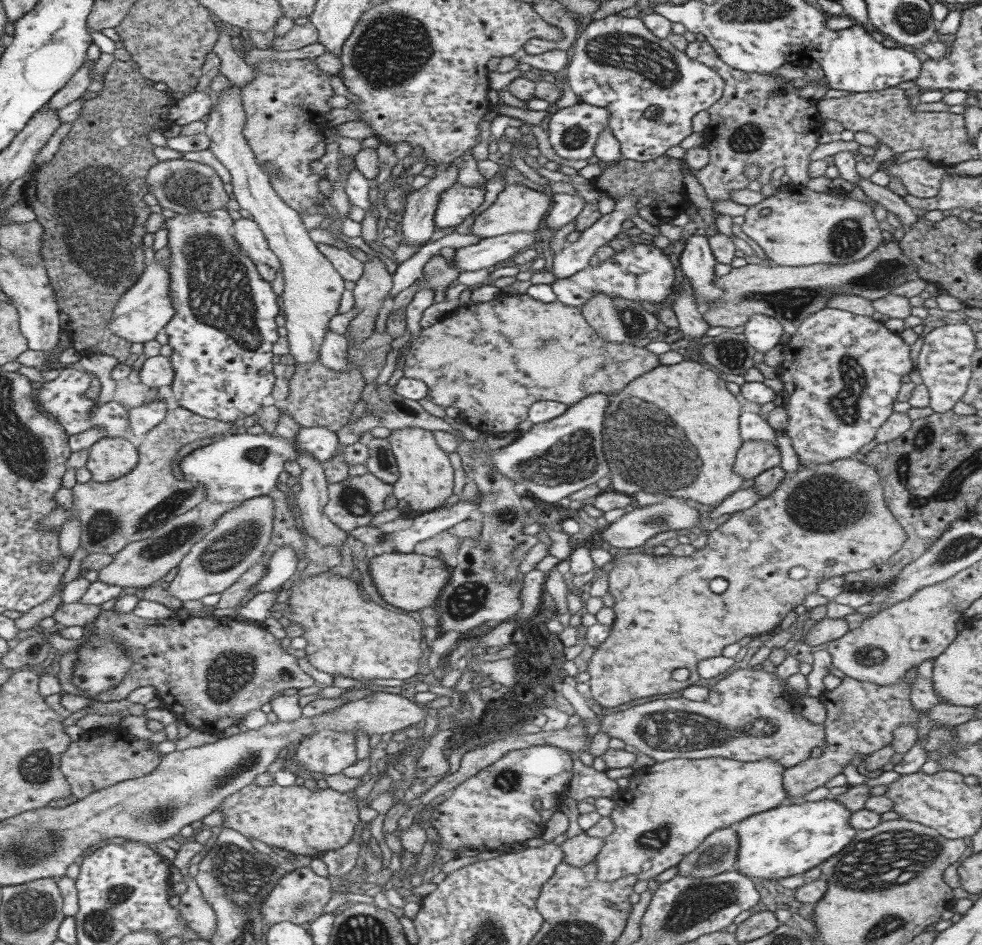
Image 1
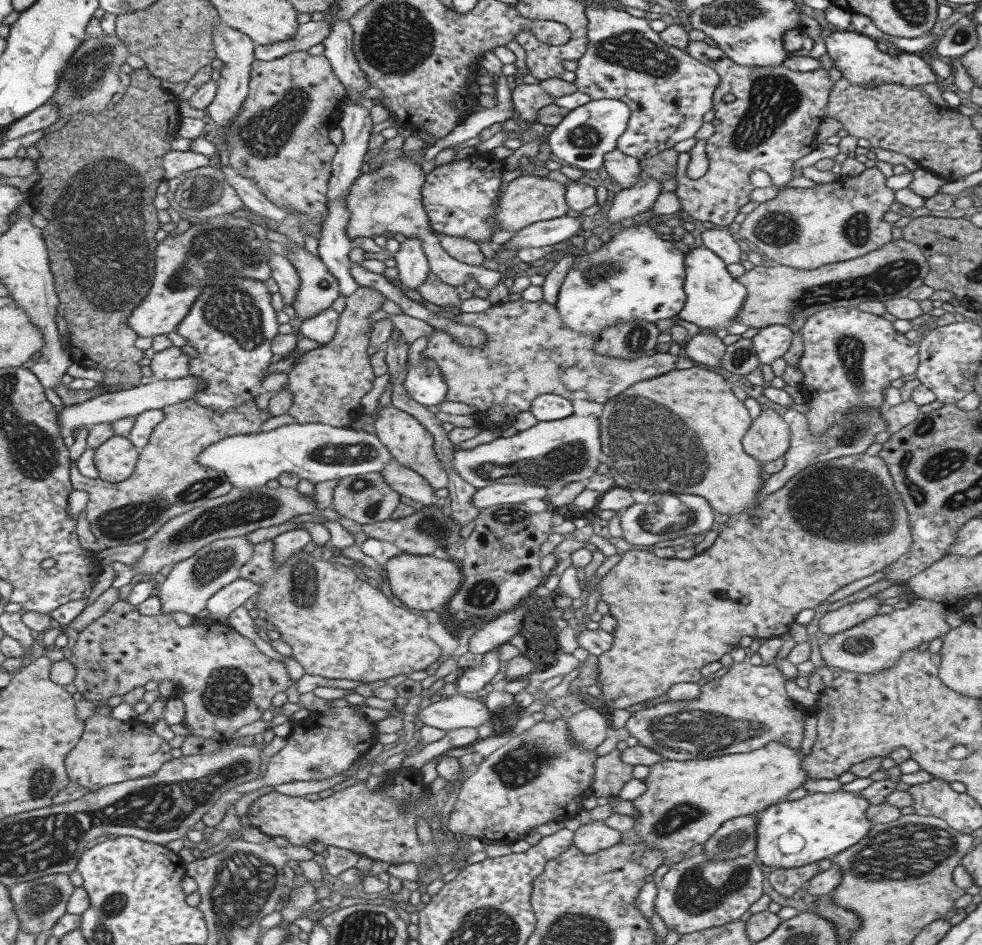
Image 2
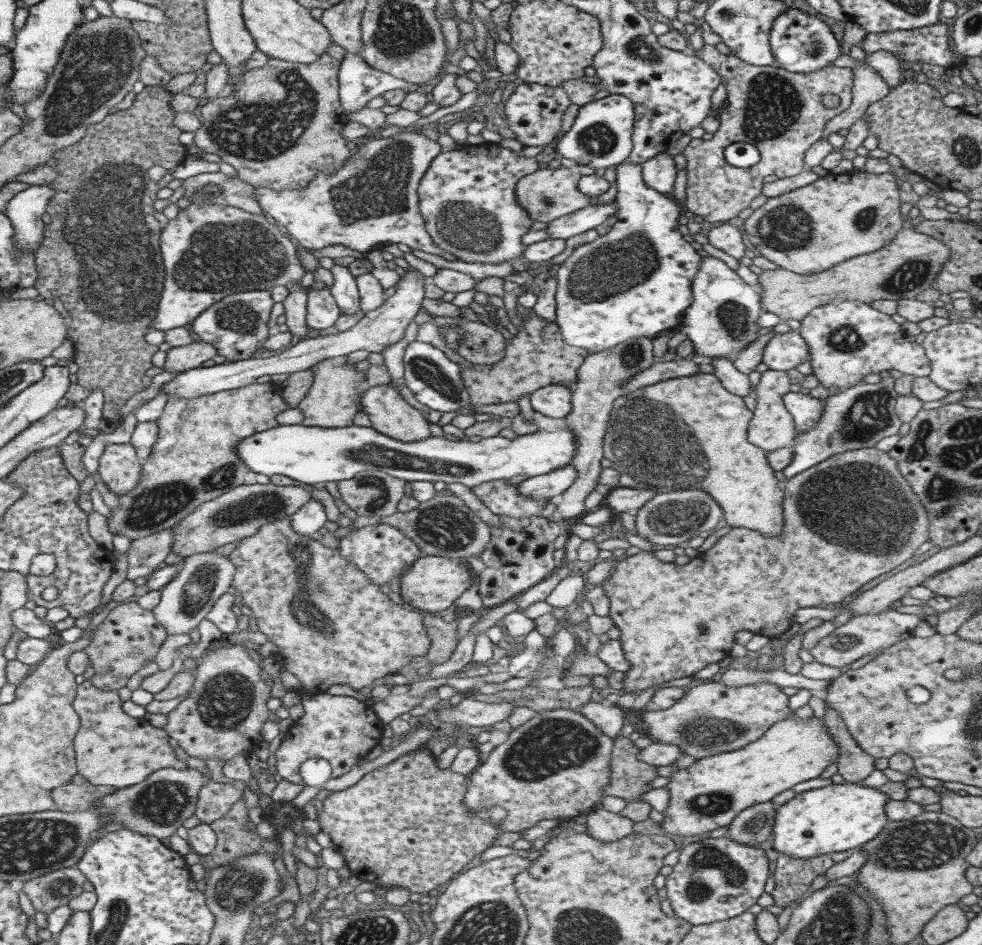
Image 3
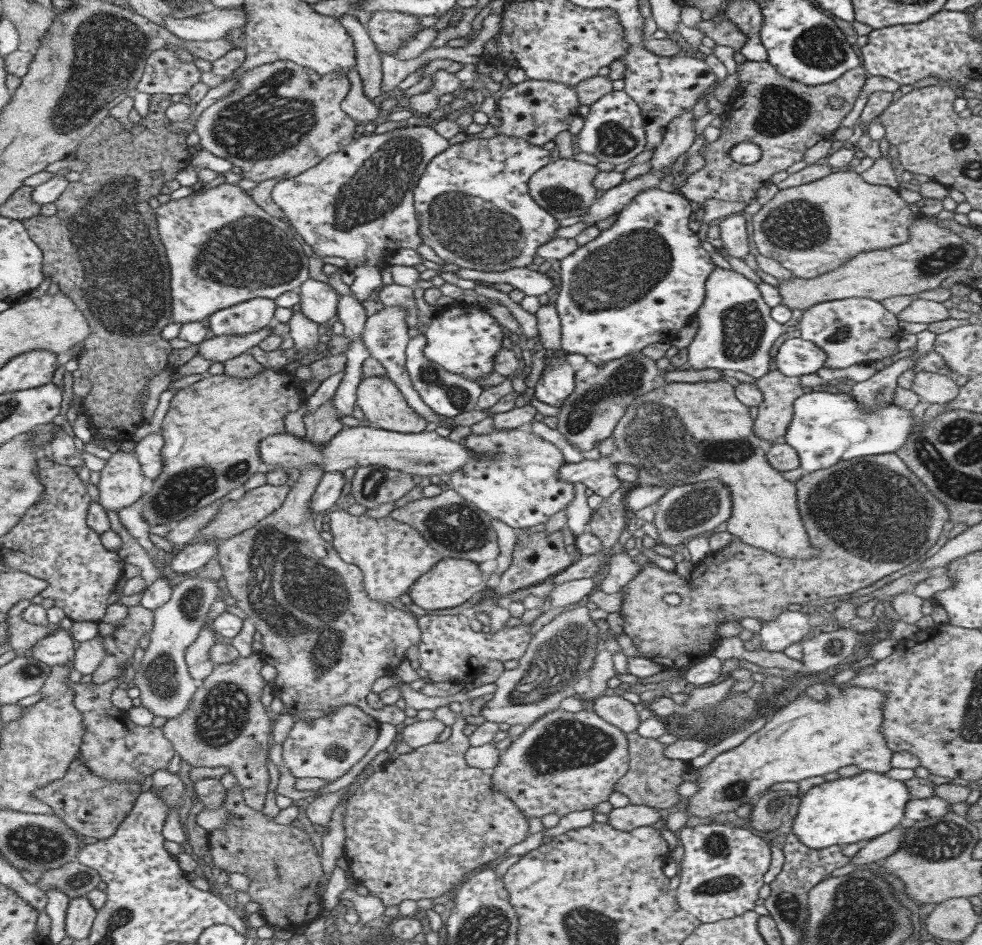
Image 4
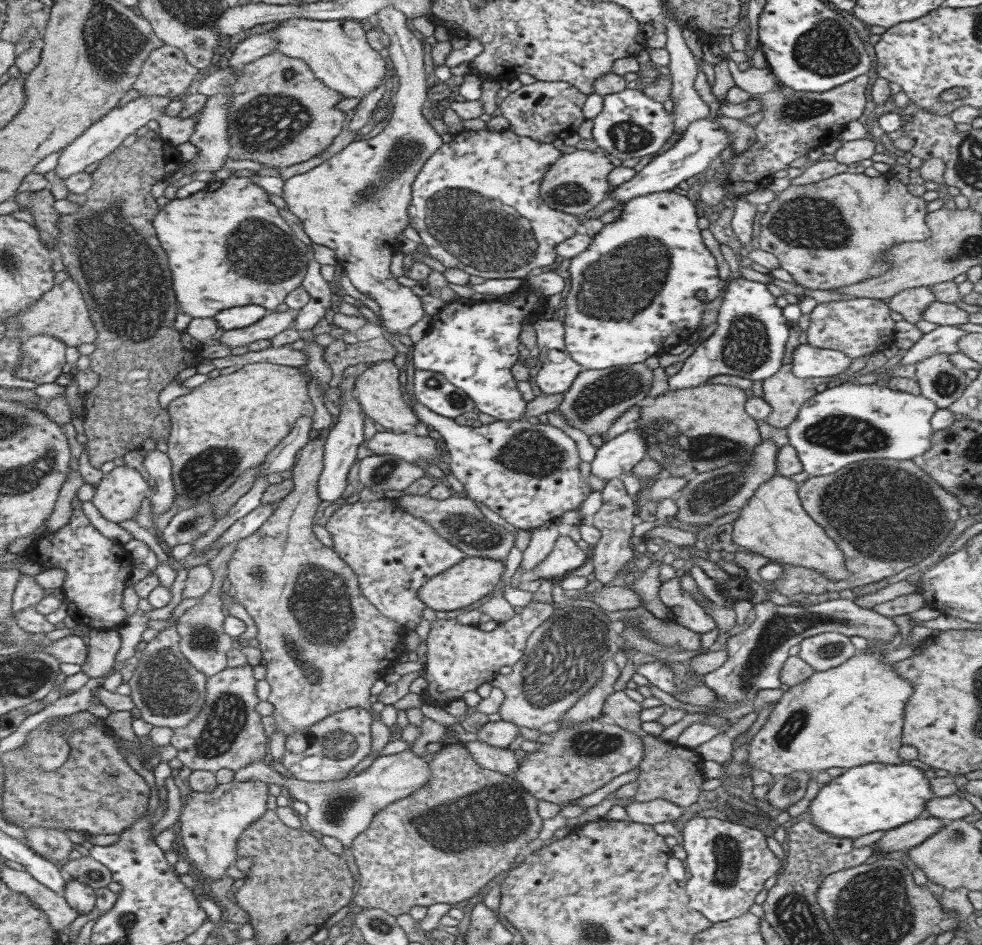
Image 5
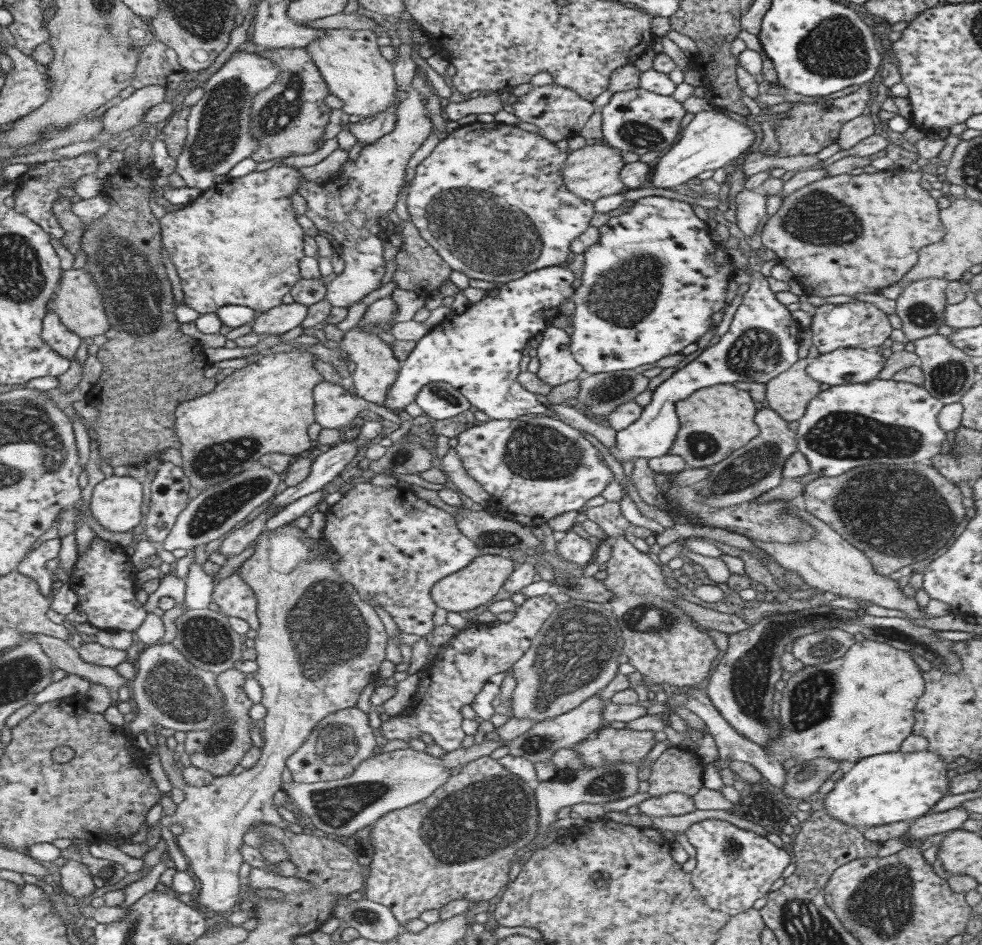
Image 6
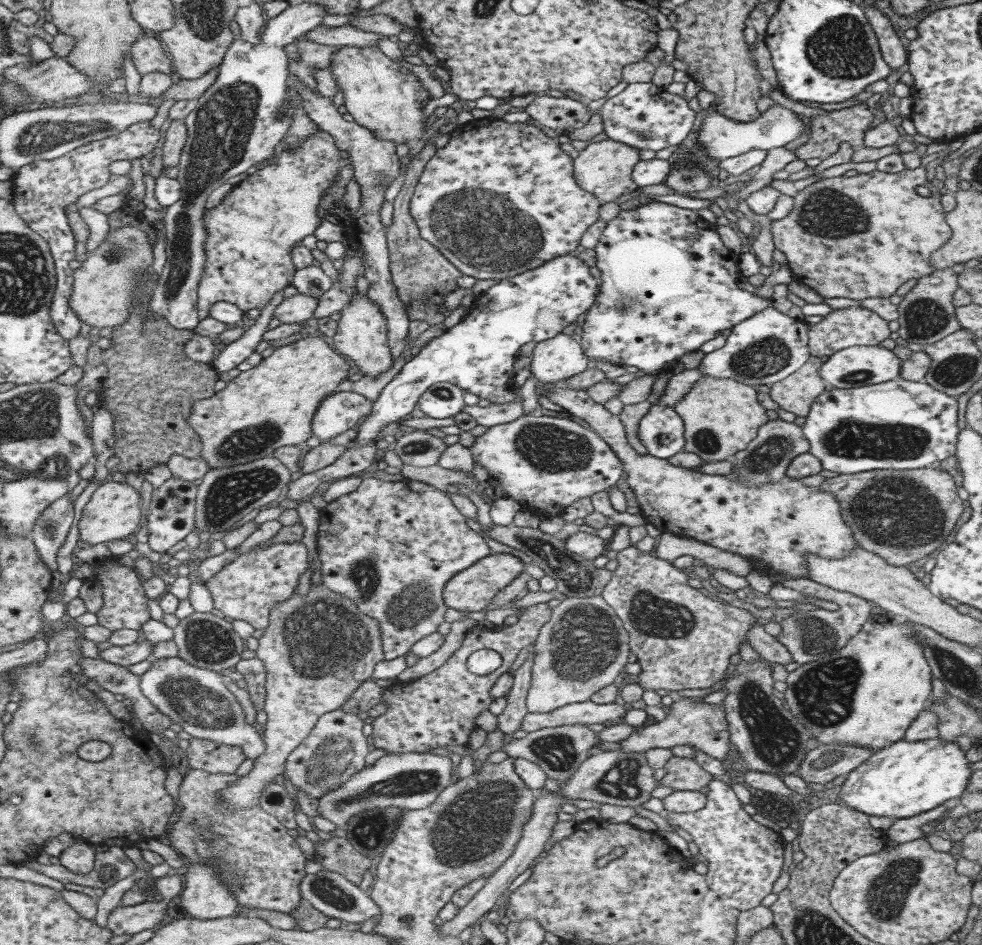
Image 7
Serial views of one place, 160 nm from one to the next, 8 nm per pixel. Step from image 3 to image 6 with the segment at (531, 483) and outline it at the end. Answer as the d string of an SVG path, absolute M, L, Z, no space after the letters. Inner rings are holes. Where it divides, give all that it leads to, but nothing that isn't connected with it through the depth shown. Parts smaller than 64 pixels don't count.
M749 266L748 269L751 275L748 290L742 294L741 303L734 310L727 331L711 347L698 351L693 360L656 386L652 390L650 401L643 407L641 416L627 428L616 432L615 446L609 448L609 453L618 463L633 463L637 458L651 459L668 454L679 429L674 402L711 385L732 382L766 383L797 360L797 344L802 326L791 319L785 305L775 299L765 277Z

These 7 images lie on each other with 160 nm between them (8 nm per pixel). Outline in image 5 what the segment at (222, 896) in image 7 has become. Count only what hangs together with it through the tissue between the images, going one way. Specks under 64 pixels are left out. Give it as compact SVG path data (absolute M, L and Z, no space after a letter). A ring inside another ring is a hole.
M319 430L318 432L317 437L307 440L307 443L298 452L299 458L297 458L297 462L293 466L290 479L293 482L293 490L278 501L277 506L270 512L270 515L248 537L238 540L226 567L226 577L231 586L232 602L240 604L254 620L256 628L254 638L258 642L257 648L262 656L260 664L266 668L264 679L268 682L269 688L271 688L271 693L266 702L271 703L274 708L270 715L275 720L275 730L283 732L286 738L290 734L304 732L308 726L341 710L355 707L364 709L374 707L369 702L371 684L375 680L381 679L386 674L386 669L393 667L398 662L397 655L400 653L402 634L404 633L402 626L399 626L394 620L383 616L360 593L358 580L354 572L337 557L337 554L331 548L323 546L311 531L311 526L314 524L313 516L315 516L317 505L320 503L319 498L317 498L316 485L322 470L323 444L325 443L325 434L327 434L328 430ZM232 780L229 783L217 784L209 792L190 791L186 796L187 803L180 809L181 814L177 818L181 823L181 844L185 848L187 858L205 876L204 884L210 885L208 878L220 879L226 875L225 869L229 865L238 864L236 842L243 830L267 810L267 795L265 782Z

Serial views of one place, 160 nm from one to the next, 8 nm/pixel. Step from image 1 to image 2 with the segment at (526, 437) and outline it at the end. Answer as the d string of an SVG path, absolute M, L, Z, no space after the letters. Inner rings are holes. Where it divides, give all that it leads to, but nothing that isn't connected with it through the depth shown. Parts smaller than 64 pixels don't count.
M571 415L561 420L538 421L535 426L517 432L509 438L496 437L488 444L475 446L472 450L454 451L449 466L459 478L475 489L494 483L527 483L543 486L549 494L547 499L559 494L566 483L583 481L593 477L599 464L600 432L595 416Z

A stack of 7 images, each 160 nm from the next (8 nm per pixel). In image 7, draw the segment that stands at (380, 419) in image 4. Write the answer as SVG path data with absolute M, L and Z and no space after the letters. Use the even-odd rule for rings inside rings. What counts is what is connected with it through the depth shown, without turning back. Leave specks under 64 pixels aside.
M356 291L349 304L346 304L339 313L336 331L331 337L334 350L343 357L347 356L349 360L353 360L355 366L361 371L361 376L373 378L389 370L395 362L392 361L386 339L386 322L376 302L371 302L366 296L362 297Z

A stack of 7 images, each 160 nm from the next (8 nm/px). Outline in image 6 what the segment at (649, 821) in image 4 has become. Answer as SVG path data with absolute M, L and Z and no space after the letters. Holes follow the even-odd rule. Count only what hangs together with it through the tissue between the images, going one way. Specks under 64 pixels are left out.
M679 792L650 797L639 802L636 806L639 813L650 818L679 816L679 814L687 814L687 812L693 812L696 809L692 797Z

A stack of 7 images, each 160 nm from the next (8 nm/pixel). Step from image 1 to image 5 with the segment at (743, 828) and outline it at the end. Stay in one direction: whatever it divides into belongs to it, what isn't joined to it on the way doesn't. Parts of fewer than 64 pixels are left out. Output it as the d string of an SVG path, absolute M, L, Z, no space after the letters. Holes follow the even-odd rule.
M867 762L854 766L820 786L806 812L809 812L813 826L837 838L854 839L870 832L897 828L917 818L924 804L933 797L928 779L921 773L924 768L916 762Z

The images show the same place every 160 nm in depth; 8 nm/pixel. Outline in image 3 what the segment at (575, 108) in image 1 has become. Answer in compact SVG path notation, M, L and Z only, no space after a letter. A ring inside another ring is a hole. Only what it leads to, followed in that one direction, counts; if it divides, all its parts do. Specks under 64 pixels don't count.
M609 94L597 100L578 107L577 114L569 127L569 130L564 133L554 147L558 156L569 158L581 166L589 166L589 168L607 168L613 164L619 164L627 161L629 151L631 150L631 133L633 126L634 110L632 102L621 96L620 94Z

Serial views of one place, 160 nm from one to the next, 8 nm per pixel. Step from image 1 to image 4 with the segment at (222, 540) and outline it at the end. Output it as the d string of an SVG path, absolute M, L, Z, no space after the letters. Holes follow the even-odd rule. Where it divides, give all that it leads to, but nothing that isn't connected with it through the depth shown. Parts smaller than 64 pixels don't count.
M180 577L171 587L170 597L165 604L152 610L152 629L148 632L149 644L143 650L139 671L130 676L135 688L141 690L140 705L150 710L154 716L175 718L189 706L200 681L193 680L184 662L185 649L199 634L211 603L218 596L221 580L199 577Z

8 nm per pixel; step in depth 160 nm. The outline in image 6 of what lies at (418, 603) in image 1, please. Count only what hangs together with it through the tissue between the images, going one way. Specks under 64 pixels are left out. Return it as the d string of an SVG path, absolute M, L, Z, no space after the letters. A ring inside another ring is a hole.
M489 554L477 556L477 558L473 558L472 562L469 562L468 566L435 582L432 588L429 589L429 596L433 599L435 606L449 612L473 610L473 608L489 602L490 598L497 594L500 586L505 582L515 565L515 562L511 561L509 557L504 558Z

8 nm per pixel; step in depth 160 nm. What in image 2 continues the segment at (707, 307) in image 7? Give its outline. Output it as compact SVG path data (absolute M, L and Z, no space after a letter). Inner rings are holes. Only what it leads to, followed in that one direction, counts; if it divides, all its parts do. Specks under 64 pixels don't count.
M616 148L604 154L602 162L605 172L621 189L631 188L639 181L638 159L627 156ZM649 226L625 227L594 252L579 251L557 291L554 306L574 332L598 338L601 329L625 321L654 323L678 314L684 305L684 254L663 242Z

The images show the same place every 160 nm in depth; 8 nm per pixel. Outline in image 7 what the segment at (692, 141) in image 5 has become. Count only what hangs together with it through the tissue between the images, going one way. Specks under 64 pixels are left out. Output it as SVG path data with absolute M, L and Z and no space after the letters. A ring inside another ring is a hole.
M773 104L763 114L760 114L751 122L737 122L727 118L717 111L707 111L701 120L701 126L697 132L697 144L701 146L703 152L713 160L721 162L731 156L739 156L749 150L769 150L777 148L795 140L800 134L805 132L805 121L798 118L798 114Z

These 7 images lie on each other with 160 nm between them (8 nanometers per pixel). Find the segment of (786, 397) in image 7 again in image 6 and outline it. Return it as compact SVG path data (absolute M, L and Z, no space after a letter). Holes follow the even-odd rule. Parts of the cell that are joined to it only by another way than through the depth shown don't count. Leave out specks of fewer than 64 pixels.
M807 357L797 359L787 370L777 374L765 383L764 399L767 400L767 406L786 422L799 420L805 412L807 403L819 392L820 382L805 374L807 361Z

